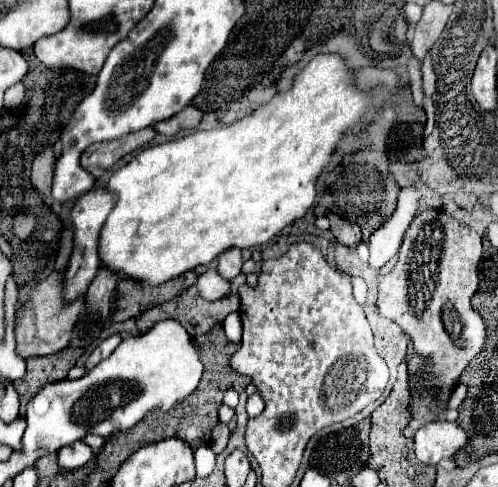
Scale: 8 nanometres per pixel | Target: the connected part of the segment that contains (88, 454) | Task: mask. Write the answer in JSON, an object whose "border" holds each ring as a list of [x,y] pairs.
{"border":[[[74,441],[72,445],[66,445],[58,451],[58,465],[66,471],[74,471],[84,467],[94,457],[94,451],[84,441]]]}

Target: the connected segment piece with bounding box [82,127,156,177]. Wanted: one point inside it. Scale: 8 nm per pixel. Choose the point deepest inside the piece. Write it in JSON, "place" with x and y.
{"place":[97,158]}

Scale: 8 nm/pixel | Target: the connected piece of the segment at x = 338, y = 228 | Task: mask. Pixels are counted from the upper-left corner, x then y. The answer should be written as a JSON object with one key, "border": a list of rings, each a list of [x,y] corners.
{"border":[[[328,213],[328,219],[330,219],[330,233],[336,237],[338,243],[342,243],[346,247],[360,243],[362,233],[360,233],[360,227],[356,223],[350,223],[350,221],[346,221],[338,215],[332,215],[332,213]]]}

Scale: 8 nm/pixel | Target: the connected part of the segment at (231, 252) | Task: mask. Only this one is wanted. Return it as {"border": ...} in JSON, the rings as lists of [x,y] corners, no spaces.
{"border":[[[228,249],[226,253],[222,253],[222,257],[218,257],[218,273],[232,281],[242,269],[242,255],[240,249]]]}

